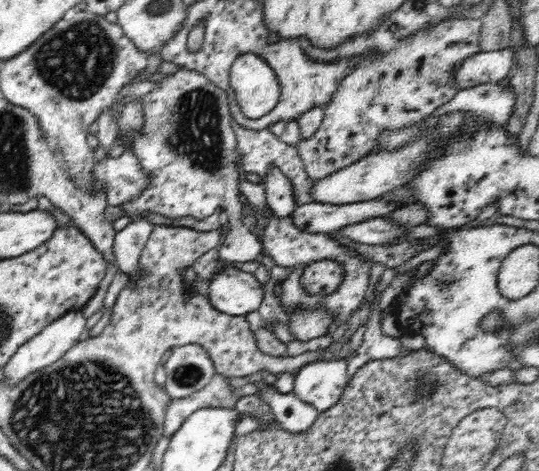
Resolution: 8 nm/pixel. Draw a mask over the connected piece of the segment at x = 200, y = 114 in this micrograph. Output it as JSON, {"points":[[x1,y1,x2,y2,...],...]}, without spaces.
{"points":[[175,67,172,73,157,80,138,103,142,125,138,131,127,131,121,142,146,174,147,186,137,198,119,204,118,208,131,221,147,219,150,213,171,221,183,218,201,221,219,209,225,210,229,231,219,248,219,259,225,264,251,267,251,262,263,252,263,243,242,225,243,205,239,200,242,165,226,91,211,84,200,72]]}

